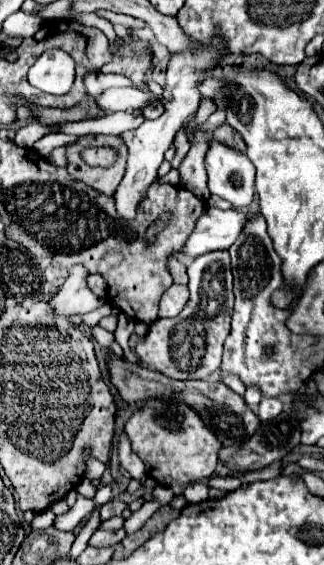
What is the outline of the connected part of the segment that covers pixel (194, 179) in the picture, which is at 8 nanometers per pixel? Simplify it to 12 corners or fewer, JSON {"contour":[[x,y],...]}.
{"contour":[[189,129],[193,145],[179,165],[179,185],[209,201],[203,165],[207,131]]}

